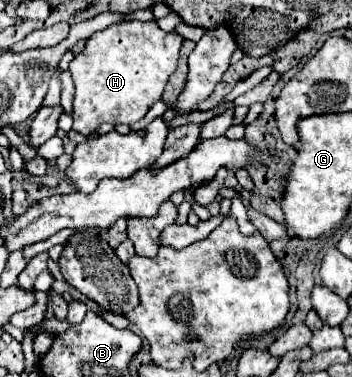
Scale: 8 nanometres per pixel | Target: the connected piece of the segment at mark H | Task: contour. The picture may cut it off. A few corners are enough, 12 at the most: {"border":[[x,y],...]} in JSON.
{"border":[[155,21],[93,33],[69,63],[73,129],[133,125],[183,39]]}

